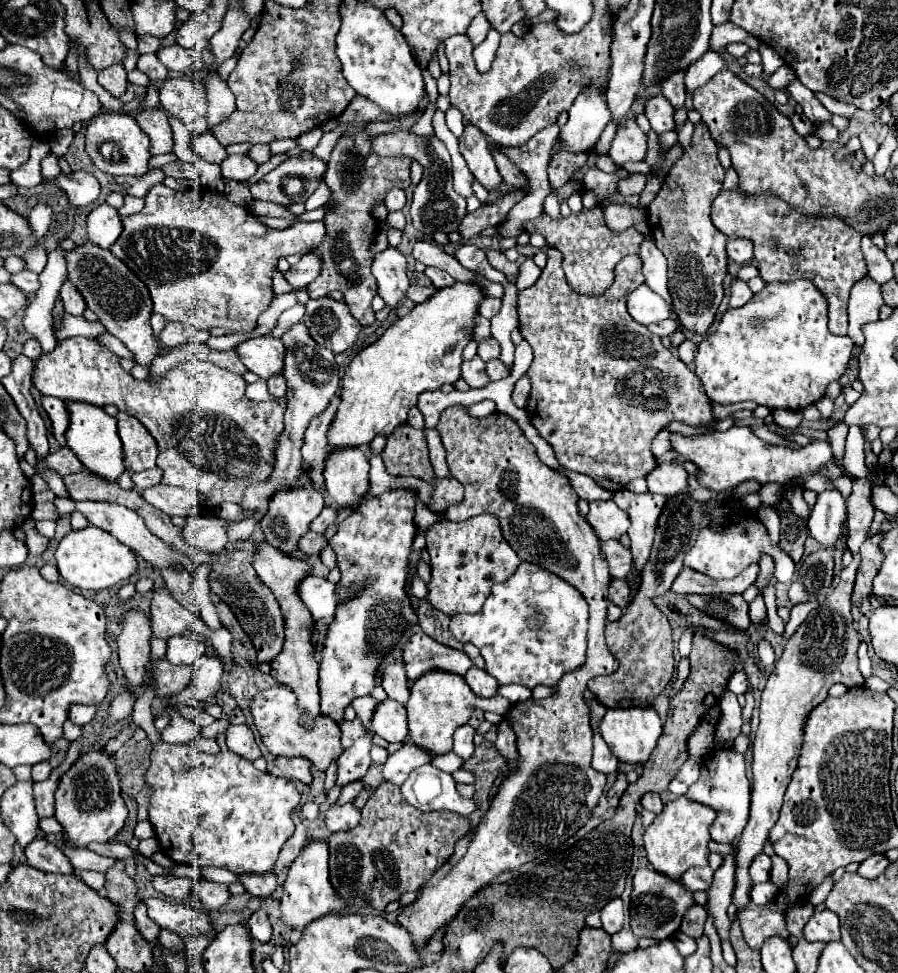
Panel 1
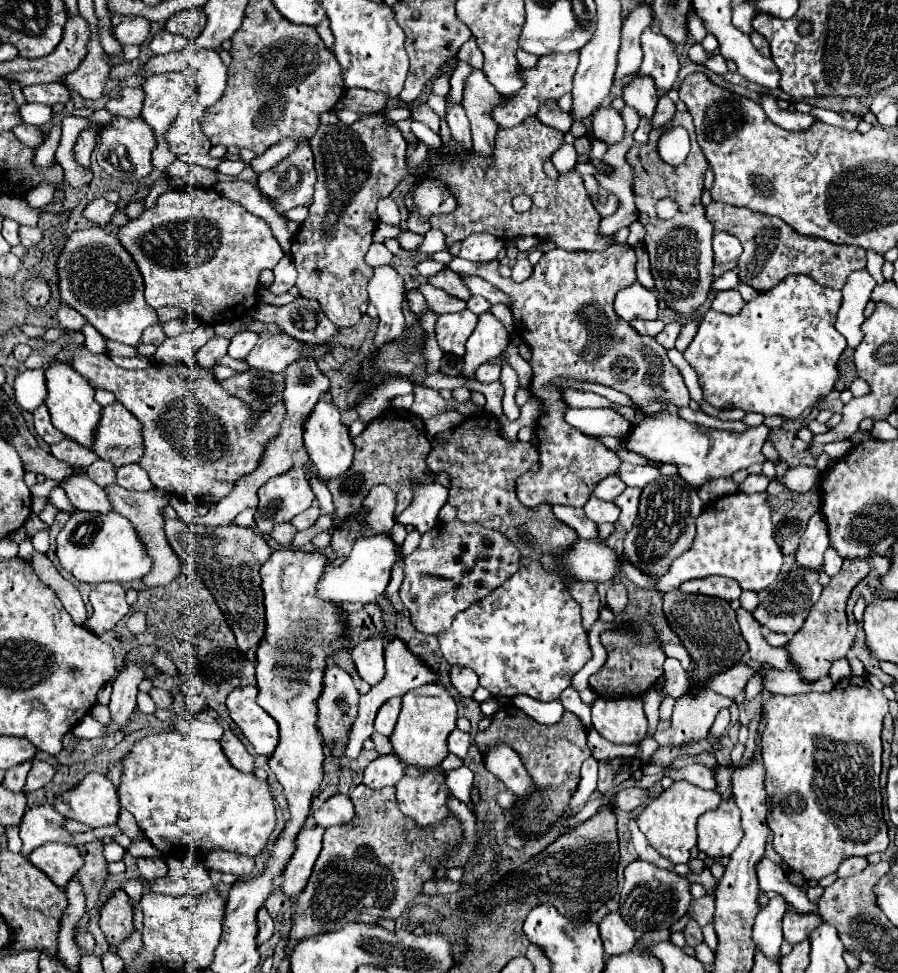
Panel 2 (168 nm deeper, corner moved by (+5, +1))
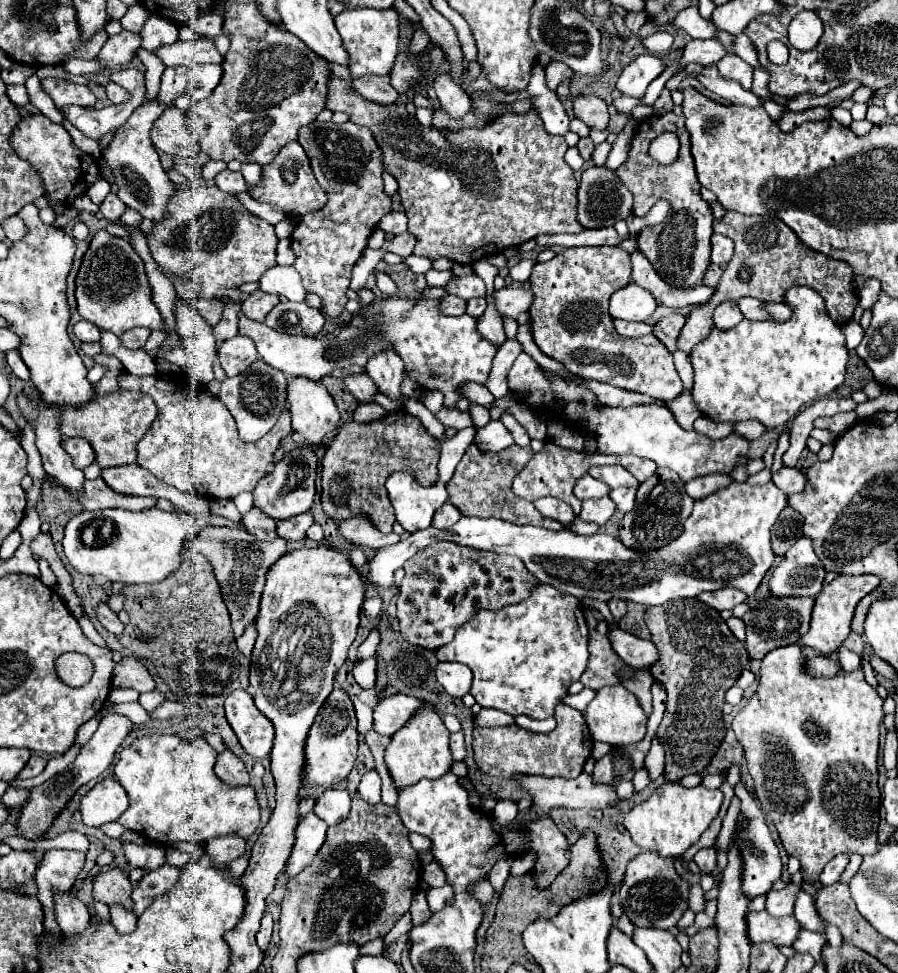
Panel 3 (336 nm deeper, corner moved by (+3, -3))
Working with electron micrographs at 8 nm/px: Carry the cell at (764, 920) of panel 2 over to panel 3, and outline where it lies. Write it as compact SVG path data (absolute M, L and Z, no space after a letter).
M790 882L788 888L772 890L772 892L768 894L768 900L766 900L766 910L768 910L772 916L792 916L796 892L800 892L800 886L794 884L794 882Z

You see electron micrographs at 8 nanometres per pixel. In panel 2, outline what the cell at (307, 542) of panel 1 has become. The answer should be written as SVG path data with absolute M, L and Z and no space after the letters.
M280 524L280 526L274 528L272 538L274 538L278 544L282 544L282 546L290 546L296 532L298 532L298 530L296 530L292 524Z

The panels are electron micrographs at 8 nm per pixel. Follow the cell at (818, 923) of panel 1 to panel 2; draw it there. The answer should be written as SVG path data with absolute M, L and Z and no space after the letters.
M788 912L784 916L784 938L790 944L798 944L802 940L806 940L810 936L810 932L814 928L818 928L818 924L822 924L824 920L814 912L814 914L800 914L800 912Z

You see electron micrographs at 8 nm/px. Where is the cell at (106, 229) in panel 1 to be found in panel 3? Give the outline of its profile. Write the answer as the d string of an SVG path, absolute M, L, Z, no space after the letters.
M108 194L106 200L100 204L100 212L102 212L110 222L120 220L120 216L124 214L124 210L126 210L126 206L124 206L124 202L122 202L116 194Z

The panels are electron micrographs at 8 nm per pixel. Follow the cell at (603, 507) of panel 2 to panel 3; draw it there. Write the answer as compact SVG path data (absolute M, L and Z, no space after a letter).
M602 496L602 498L588 498L588 500L582 500L582 512L580 512L580 518L586 520L586 522L594 522L594 524L604 524L616 510L616 504L608 498L608 496Z

